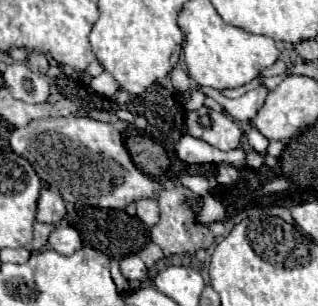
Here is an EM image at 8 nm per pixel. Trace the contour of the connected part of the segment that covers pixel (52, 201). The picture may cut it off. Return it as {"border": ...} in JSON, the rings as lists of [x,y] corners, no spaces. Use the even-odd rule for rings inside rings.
{"border":[[[44,188],[40,192],[40,198],[38,198],[38,214],[36,214],[36,220],[38,222],[58,224],[64,216],[66,216],[66,206],[64,206],[62,196],[58,192],[54,192],[54,190]]]}

